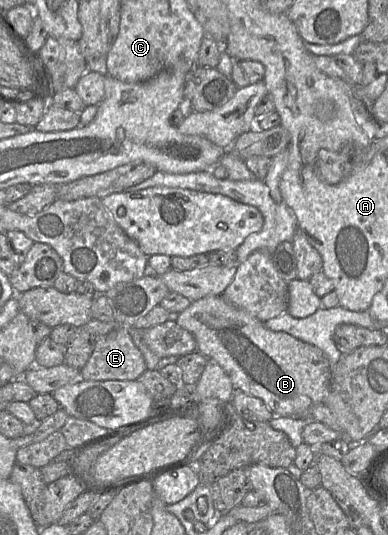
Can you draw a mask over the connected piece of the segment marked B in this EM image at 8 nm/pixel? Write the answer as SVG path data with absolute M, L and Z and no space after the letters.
M221 295L193 301L182 312L170 313L170 320L194 336L196 350L207 359L216 361L223 368L236 391L261 399L273 415L291 417L301 414L312 405L326 404L333 368L324 352L286 332L270 330L264 322L247 311L228 303Z

